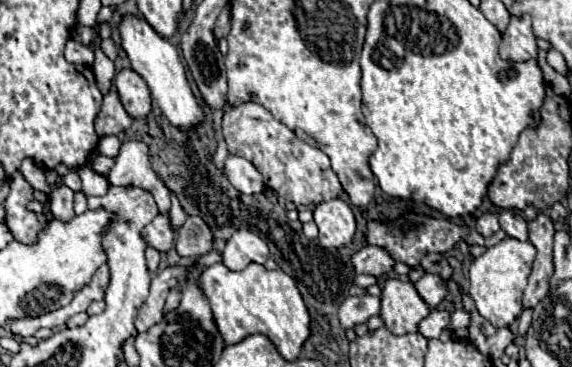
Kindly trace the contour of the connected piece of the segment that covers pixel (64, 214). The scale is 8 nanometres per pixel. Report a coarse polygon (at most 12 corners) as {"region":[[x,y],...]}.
{"region":[[66,185],[52,191],[50,211],[58,221],[74,219],[72,195]]}

